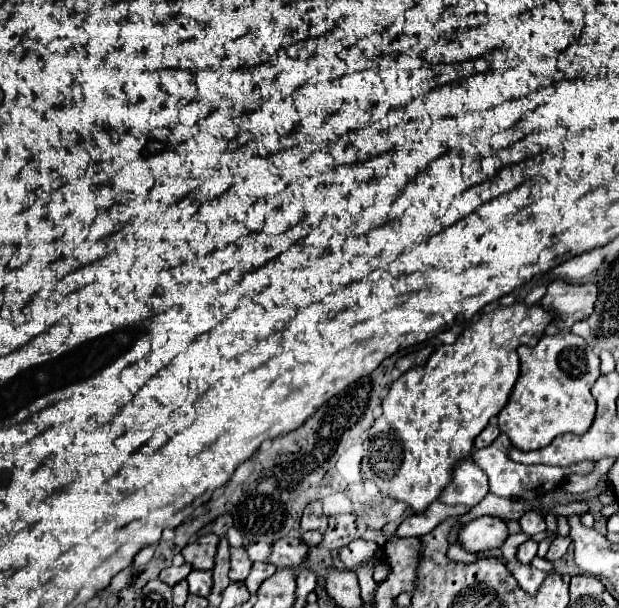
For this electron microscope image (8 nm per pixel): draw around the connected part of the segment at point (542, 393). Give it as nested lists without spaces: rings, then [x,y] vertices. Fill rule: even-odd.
[[[562,330],[554,336],[542,336],[534,348],[520,346],[518,354],[520,376],[512,388],[508,404],[498,414],[500,432],[504,432],[510,442],[524,452],[544,448],[556,436],[566,432],[588,432],[596,412],[590,388],[600,376],[600,360],[586,340]]]

